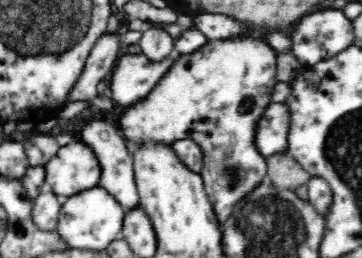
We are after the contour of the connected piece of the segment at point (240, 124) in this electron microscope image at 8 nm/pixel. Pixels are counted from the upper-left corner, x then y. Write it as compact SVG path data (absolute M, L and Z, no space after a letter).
M251 32L224 39L207 38L202 47L193 52L176 55L155 88L145 98L126 106L119 122L116 122L117 130L127 146L133 146L137 151L149 147L149 144L168 144L171 147L177 140L195 142L203 153L203 167L199 173L221 225L229 219L233 208L242 198L253 192L253 188L268 182L267 160L258 152L255 138L259 122L273 103L272 93L278 84L277 56L277 51L264 38Z

